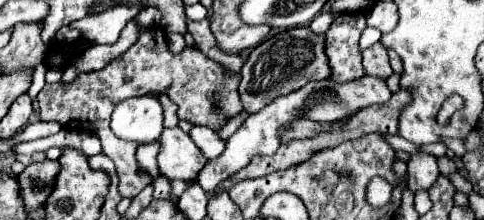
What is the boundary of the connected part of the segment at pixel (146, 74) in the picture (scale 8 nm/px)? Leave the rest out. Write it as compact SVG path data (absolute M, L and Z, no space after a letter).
M158 27L154 29L140 29L137 42L114 59L108 67L80 75L70 85L46 85L40 95L40 119L42 121L56 121L66 129L84 129L98 135L102 141L102 153L108 155L116 163L116 171L120 175L120 195L122 197L136 197L146 185L154 179L140 171L136 161L138 143L118 139L110 129L110 113L114 103L120 99L144 95L148 91L165 91L165 94L178 106L178 117L194 125L206 125L214 131L220 131L228 119L236 117L242 107L238 99L238 83L240 73L232 73L224 69L220 63L208 59L196 47L185 47L184 53L174 55L168 49L164 33Z

